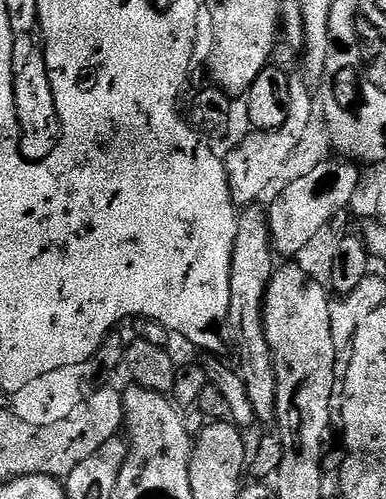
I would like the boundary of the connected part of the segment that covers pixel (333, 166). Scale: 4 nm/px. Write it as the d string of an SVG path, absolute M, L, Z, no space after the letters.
M342 158L333 159L296 177L268 207L271 242L279 257L296 258L316 234L327 231L333 225L330 223L353 202L358 192L359 165Z

